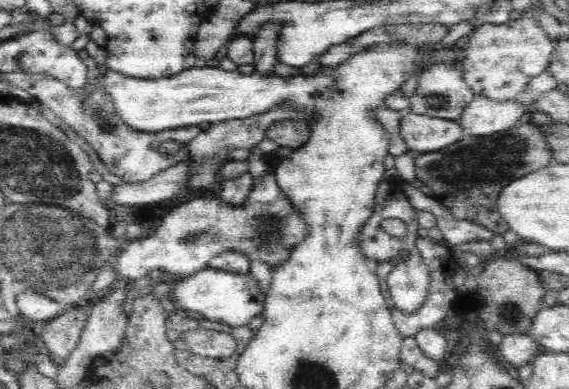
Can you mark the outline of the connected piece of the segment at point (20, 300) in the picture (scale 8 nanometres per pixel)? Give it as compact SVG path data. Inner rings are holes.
M26 289L22 294L16 296L16 305L22 316L36 322L48 322L64 312L65 309L60 303L36 294L32 289Z

